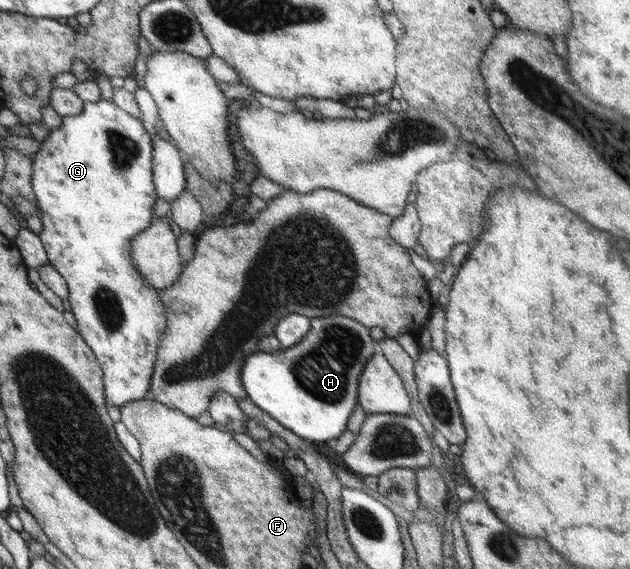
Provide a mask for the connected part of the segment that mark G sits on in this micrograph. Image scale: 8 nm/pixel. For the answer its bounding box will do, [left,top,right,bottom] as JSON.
[30,100,166,408]

